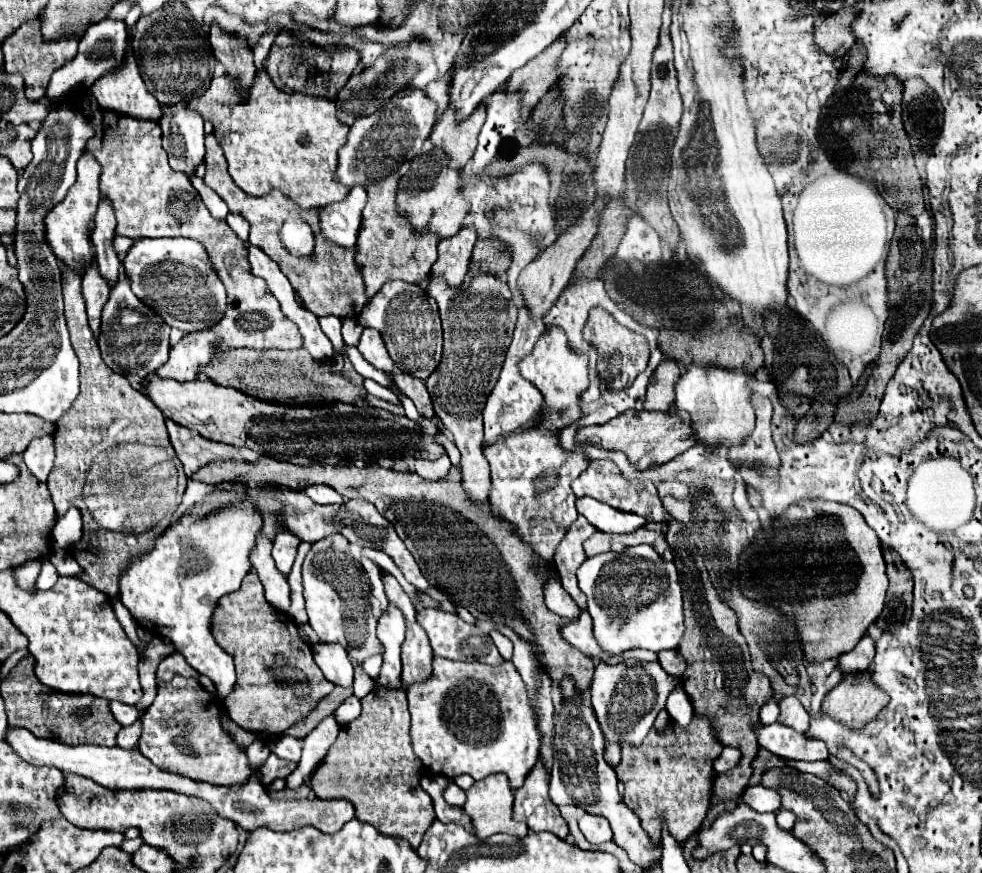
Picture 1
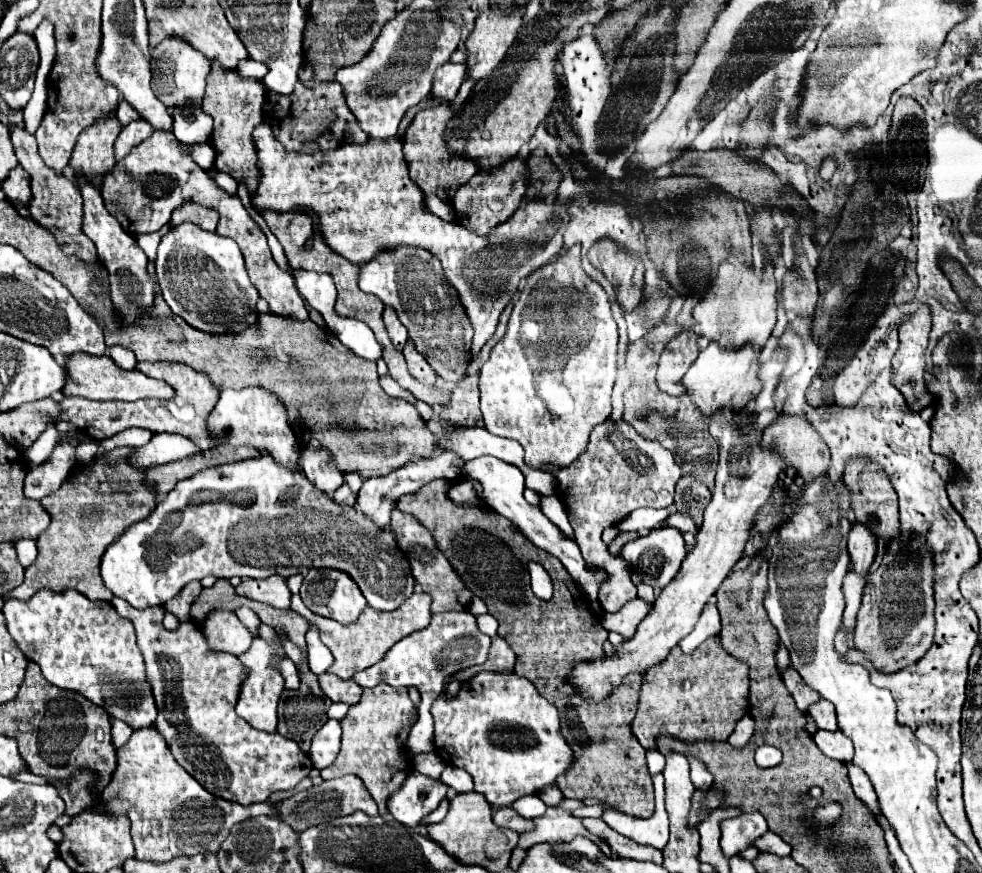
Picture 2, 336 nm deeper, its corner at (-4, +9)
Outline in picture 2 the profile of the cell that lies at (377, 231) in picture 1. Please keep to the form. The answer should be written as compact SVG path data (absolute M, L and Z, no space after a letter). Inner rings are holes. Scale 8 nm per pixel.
M446 104L424 108L416 114L416 118L412 120L412 124L408 126L408 130L402 138L404 160L410 168L410 178L414 180L414 184L424 192L424 196L440 196L440 200L446 200L446 202L450 202L452 196L456 194L456 190L478 172L476 164L472 164L472 160L464 160L464 156L448 156L448 160L432 158L434 152L448 152L448 148L444 146L444 140L442 140L442 132L444 132L450 116L452 116L452 112Z

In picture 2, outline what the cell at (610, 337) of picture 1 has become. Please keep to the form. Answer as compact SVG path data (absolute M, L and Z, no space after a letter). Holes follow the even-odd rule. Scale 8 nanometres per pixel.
M600 240L594 244L588 258L614 286L622 312L632 312L640 304L644 292L644 266L640 258L620 252L610 240Z

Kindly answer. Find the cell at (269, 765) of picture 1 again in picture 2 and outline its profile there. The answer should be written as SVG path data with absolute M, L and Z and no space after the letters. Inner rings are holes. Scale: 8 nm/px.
M114 598L112 606L136 628L138 648L146 662L146 678L158 706L158 718L154 722L156 730L164 736L176 762L186 768L188 774L196 778L208 792L248 806L252 802L266 802L268 796L276 790L292 790L302 778L310 774L314 768L312 760L294 740L288 740L278 732L254 730L248 722L244 722L244 718L236 714L240 690L248 678L248 668L238 660L238 656L210 650L208 640L192 622L182 622L174 632L166 630L162 626L164 608L136 610L130 604L124 604L120 598Z

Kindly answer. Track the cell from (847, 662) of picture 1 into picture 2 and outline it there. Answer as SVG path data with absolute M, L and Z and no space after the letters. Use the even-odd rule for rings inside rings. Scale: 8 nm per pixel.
M854 524L848 536L848 554L850 554L850 570L864 580L870 574L870 566L876 556L876 542L866 526Z

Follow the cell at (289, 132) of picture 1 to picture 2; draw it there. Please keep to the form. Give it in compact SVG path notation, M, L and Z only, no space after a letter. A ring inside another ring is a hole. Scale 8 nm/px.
M300 80L296 82L296 88L292 94L288 96L276 96L276 92L270 92L266 88L266 100L262 104L262 116L264 120L270 124L276 140L286 148L286 152L302 152L302 146L314 144L316 148L312 150L330 150L330 148L338 148L338 136L340 136L340 146L354 142L354 144L366 144L368 136L366 132L362 132L360 124L356 122L356 118L352 116L352 112L346 106L346 100L342 96L342 86L338 82L314 82L312 88L306 88ZM272 118L272 122L270 122ZM338 118L338 136L332 132L332 124ZM346 126L348 126L348 134L346 136Z

